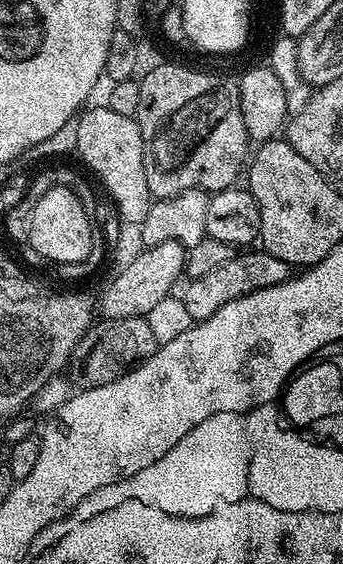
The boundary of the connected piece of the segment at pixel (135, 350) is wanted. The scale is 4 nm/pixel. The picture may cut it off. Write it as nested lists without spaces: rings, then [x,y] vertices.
[[[143,316],[97,319],[74,346],[66,365],[67,375],[77,389],[97,388],[115,384],[140,364],[145,364],[156,352],[158,341],[150,331],[150,322]]]

